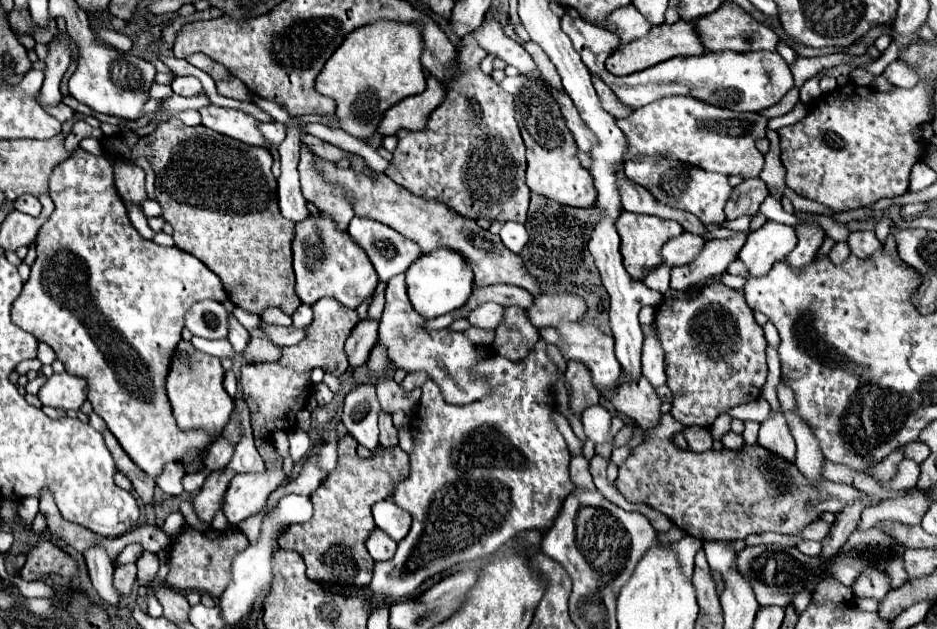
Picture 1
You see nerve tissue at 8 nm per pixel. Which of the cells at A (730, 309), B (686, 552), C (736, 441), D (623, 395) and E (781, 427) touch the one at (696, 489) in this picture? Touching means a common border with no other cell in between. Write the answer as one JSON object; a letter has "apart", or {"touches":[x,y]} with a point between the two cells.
{"A":{"touches":[676,419]},"B":{"touches":[694,537]},"C":{"touches":[731,449]},"D":{"touches":[656,425]},"E":{"touches":[775,452]}}

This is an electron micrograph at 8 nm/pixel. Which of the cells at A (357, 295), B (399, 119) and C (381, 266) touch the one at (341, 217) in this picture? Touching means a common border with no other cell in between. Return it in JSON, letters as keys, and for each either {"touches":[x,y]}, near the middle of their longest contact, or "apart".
{"A":{"touches":[333,223]},"B":"apart","C":{"touches":[349,222]}}

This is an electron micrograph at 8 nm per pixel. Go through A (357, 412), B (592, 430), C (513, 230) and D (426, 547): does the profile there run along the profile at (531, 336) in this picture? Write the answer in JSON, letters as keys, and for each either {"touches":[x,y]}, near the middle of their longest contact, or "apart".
{"A":"apart","B":"apart","C":"apart","D":{"touches":[518,359]}}

